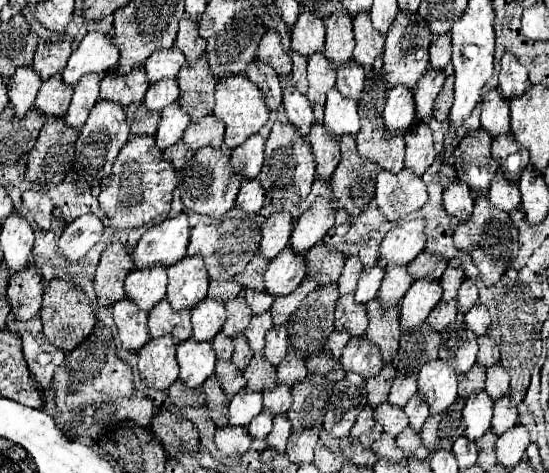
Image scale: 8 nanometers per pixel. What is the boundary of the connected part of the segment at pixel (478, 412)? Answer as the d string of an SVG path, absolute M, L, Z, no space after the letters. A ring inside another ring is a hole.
M483 389L479 393L471 393L463 409L463 421L467 425L465 437L469 441L477 441L489 429L491 417L493 417L493 403L491 397L487 397L487 391Z

